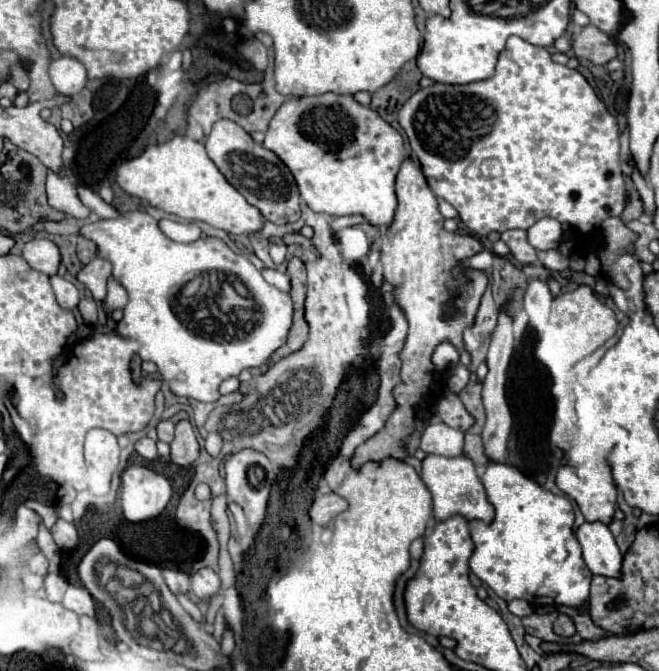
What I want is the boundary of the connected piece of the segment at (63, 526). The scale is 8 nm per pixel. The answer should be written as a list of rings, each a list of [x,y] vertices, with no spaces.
[[[59,518],[53,528],[51,528],[53,540],[59,548],[75,548],[77,544],[77,528],[73,522],[67,522],[63,518]]]

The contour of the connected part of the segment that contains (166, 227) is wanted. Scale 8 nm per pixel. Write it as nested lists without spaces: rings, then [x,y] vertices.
[[[163,218],[159,222],[159,228],[163,230],[163,234],[175,242],[193,242],[201,236],[201,230],[193,224],[193,222],[175,222],[175,220],[167,220]]]

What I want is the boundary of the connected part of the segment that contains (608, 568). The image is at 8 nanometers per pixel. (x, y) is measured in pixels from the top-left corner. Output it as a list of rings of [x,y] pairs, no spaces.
[[[583,522],[577,528],[577,540],[583,548],[583,560],[593,574],[619,576],[621,552],[615,544],[613,534],[603,522]]]

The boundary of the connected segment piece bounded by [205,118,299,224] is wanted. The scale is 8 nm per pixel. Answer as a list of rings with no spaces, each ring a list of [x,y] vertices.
[[[217,120],[211,134],[205,140],[205,148],[219,172],[233,184],[261,216],[275,224],[289,224],[299,220],[299,190],[289,168],[279,160],[277,154],[257,144],[239,124],[233,120]]]

